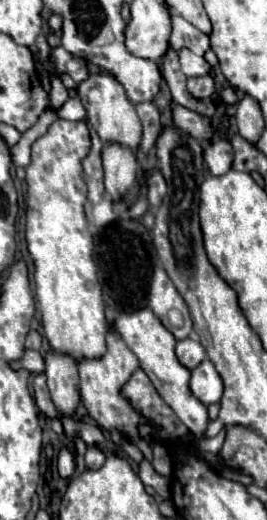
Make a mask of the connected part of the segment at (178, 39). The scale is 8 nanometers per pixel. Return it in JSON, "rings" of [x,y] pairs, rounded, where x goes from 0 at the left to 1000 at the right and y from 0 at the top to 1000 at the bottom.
{"rings":[[[648,31],[640,35],[640,88],[655,96],[678,96],[678,92],[708,92],[723,96],[738,108],[760,108],[775,96],[783,96],[783,69],[745,62],[715,42],[700,42],[693,35],[678,31]]]}

